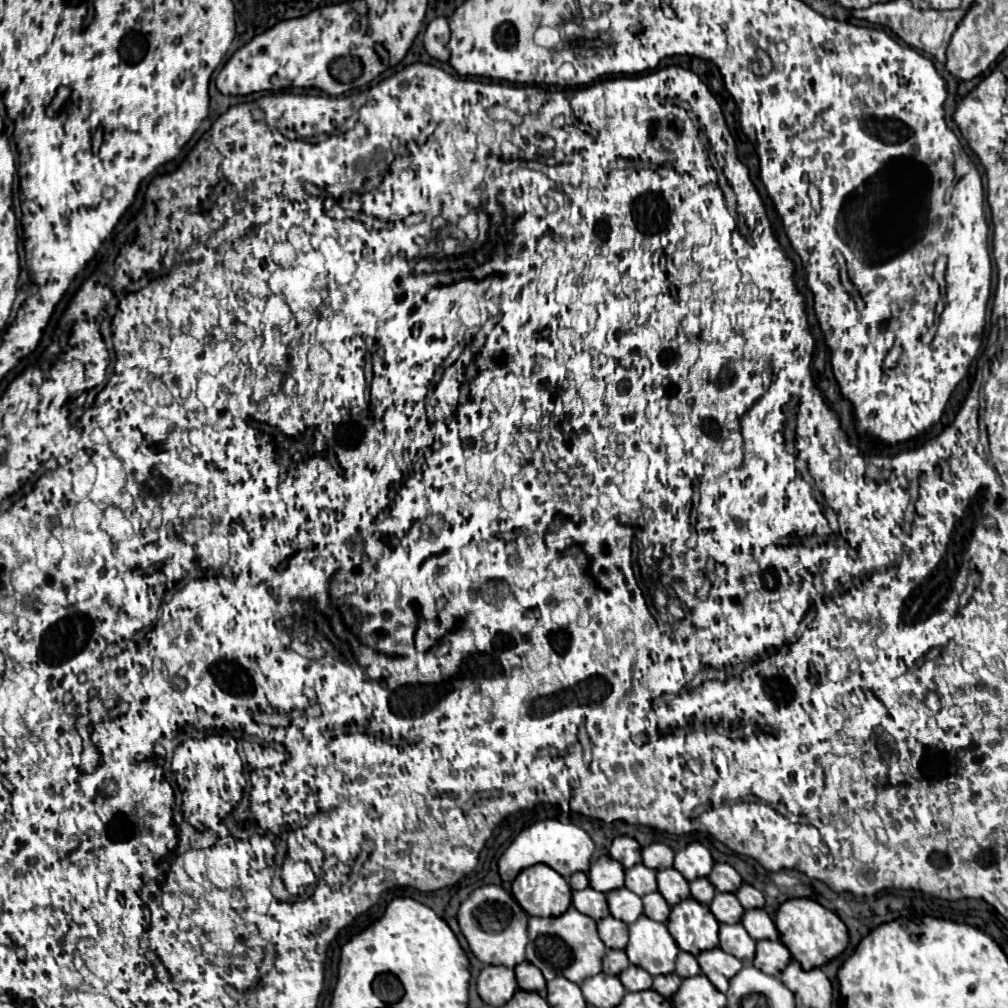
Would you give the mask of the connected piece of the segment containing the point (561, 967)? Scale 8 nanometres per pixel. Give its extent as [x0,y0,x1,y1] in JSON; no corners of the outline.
[526,906,606,984]

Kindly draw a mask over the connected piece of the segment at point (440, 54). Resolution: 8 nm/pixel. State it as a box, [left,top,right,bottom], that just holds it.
[424,18,450,62]

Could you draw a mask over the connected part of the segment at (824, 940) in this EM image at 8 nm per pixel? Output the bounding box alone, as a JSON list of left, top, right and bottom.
[776,898,848,968]

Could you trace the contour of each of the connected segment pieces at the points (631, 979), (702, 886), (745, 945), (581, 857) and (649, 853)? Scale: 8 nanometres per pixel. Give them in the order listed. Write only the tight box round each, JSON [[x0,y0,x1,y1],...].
[[618,966,652,992],[690,878,716,904],[720,924,756,964],[498,820,594,884],[642,842,674,870]]

